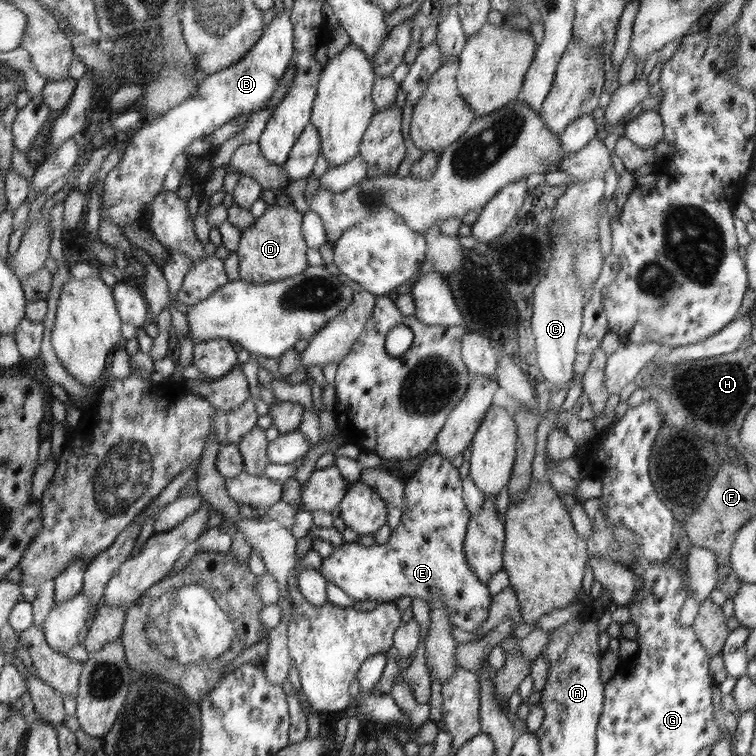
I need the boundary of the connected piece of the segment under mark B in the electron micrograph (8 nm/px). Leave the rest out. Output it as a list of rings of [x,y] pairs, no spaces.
[[[278,3],[275,9],[276,16],[243,60],[219,73],[203,77],[198,94],[191,96],[162,117],[147,118],[137,131],[131,132],[118,165],[108,172],[104,180],[100,229],[104,220],[109,220],[121,230],[123,225],[138,220],[143,215],[141,208],[150,208],[163,189],[164,178],[178,154],[183,154],[195,140],[210,135],[236,116],[255,113],[264,109],[270,102],[295,54],[291,14],[288,14],[284,7],[278,6]]]

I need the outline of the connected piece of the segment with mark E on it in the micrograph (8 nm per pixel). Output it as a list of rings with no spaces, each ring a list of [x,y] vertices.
[[[430,454],[424,463],[405,481],[405,499],[409,508],[403,513],[401,524],[391,533],[384,545],[374,543],[369,547],[358,543],[344,543],[335,546],[332,554],[322,562],[321,574],[330,583],[336,584],[355,601],[396,601],[400,597],[420,597],[430,601],[440,595],[445,600],[446,612],[451,624],[472,632],[487,619],[493,596],[480,578],[468,565],[465,538],[471,516],[463,494],[463,481],[451,461],[440,454]]]

